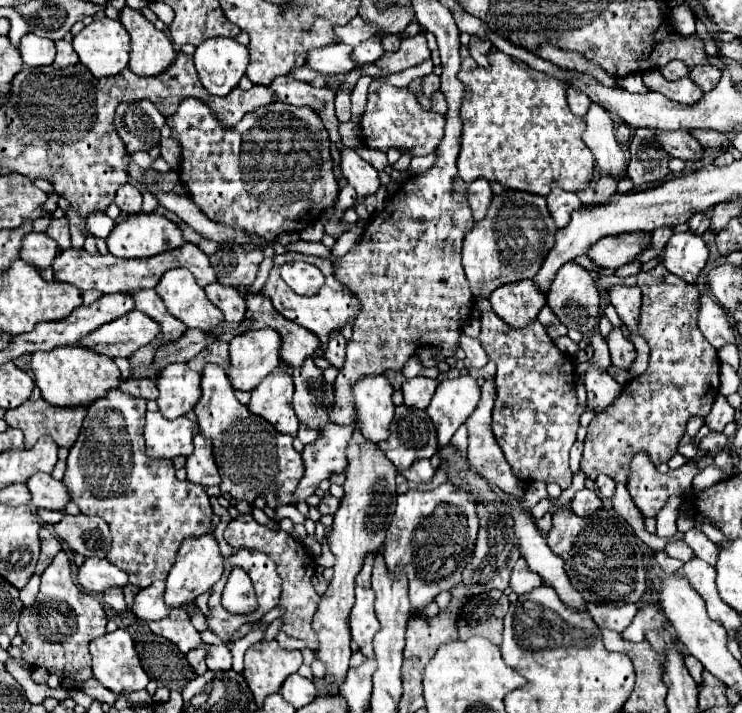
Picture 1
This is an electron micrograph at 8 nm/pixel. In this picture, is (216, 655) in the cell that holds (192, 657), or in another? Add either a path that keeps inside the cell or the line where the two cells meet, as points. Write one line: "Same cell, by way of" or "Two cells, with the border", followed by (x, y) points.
Two cells, with the border (206, 645), (205, 662), (208, 669)

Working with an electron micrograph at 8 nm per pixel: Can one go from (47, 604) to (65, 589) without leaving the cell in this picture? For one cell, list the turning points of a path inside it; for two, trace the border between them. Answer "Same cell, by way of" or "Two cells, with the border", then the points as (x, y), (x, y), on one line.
Same cell, by way of (56, 598)

